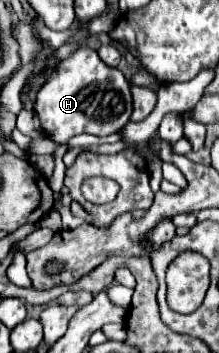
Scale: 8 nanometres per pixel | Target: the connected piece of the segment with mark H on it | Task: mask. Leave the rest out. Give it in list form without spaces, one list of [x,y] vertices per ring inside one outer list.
[[[80,47],[76,53],[72,53],[56,67],[56,73],[40,89],[34,111],[40,117],[46,135],[59,144],[54,151],[56,155],[54,175],[48,179],[48,183],[54,192],[61,193],[66,171],[62,158],[68,150],[68,139],[80,133],[110,135],[124,127],[124,123],[128,123],[132,115],[130,83],[116,67],[108,67],[106,63],[102,63],[94,49]]]

